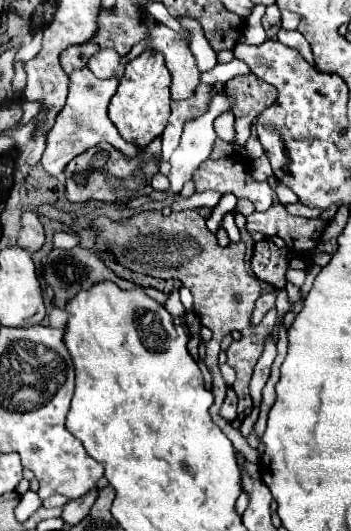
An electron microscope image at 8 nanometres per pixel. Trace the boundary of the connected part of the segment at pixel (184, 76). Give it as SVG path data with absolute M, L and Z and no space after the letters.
M153 24L149 30L147 50L161 52L165 56L165 66L171 74L171 98L185 100L189 98L199 84L199 70L195 66L195 58L185 44L185 40L169 30L163 24Z

